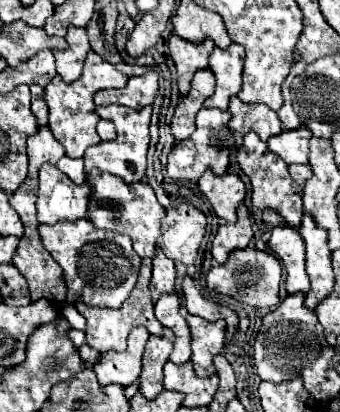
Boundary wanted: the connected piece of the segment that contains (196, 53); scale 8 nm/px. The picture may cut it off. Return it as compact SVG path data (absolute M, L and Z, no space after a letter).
M172 34L170 40L168 40L168 48L170 48L170 56L172 56L176 70L178 70L180 94L186 96L188 90L190 90L192 76L198 70L208 68L208 58L214 50L214 42L206 40L204 44L192 44L192 42L182 40L180 36Z

